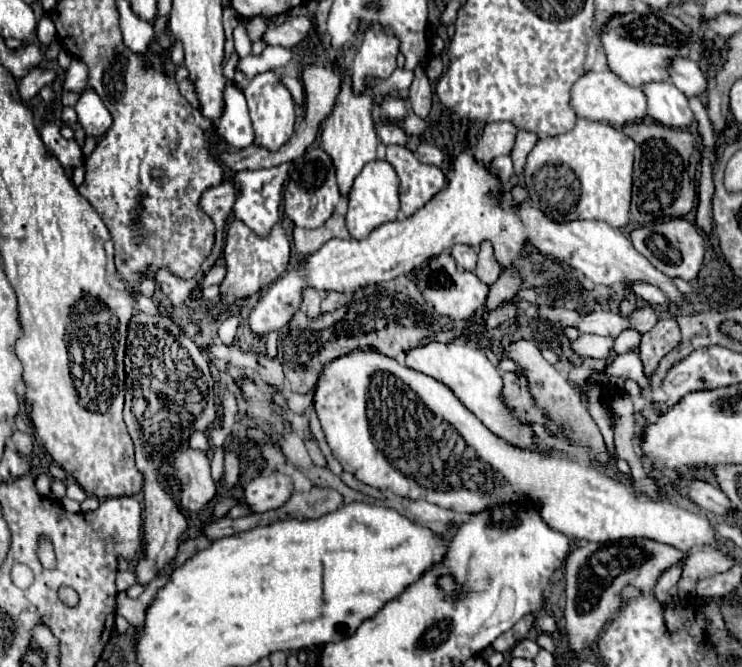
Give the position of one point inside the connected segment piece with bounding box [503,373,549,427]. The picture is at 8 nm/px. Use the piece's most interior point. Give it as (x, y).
(516, 392)

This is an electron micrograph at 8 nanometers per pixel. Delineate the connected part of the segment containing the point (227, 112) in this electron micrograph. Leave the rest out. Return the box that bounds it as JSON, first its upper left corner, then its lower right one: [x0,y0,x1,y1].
[215,83,253,149]

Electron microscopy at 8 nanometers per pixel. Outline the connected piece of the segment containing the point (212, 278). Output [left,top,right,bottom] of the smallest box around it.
[201,265,225,287]

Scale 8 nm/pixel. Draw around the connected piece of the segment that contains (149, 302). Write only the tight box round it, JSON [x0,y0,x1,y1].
[134,292,159,316]

